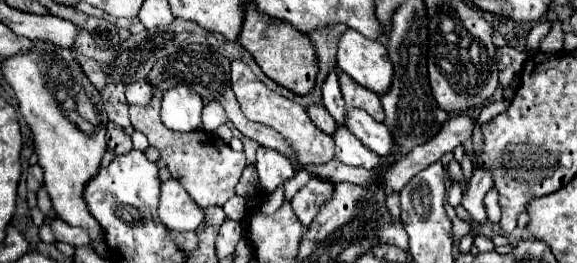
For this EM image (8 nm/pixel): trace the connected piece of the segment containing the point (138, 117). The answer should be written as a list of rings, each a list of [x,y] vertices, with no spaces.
[[[152,98],[148,106],[130,106],[130,120],[136,130],[148,136],[150,146],[160,150],[160,156],[172,176],[184,186],[198,206],[224,206],[224,202],[236,194],[236,184],[246,166],[244,152],[232,150],[212,132],[174,132],[166,128],[160,120],[160,98]]]

